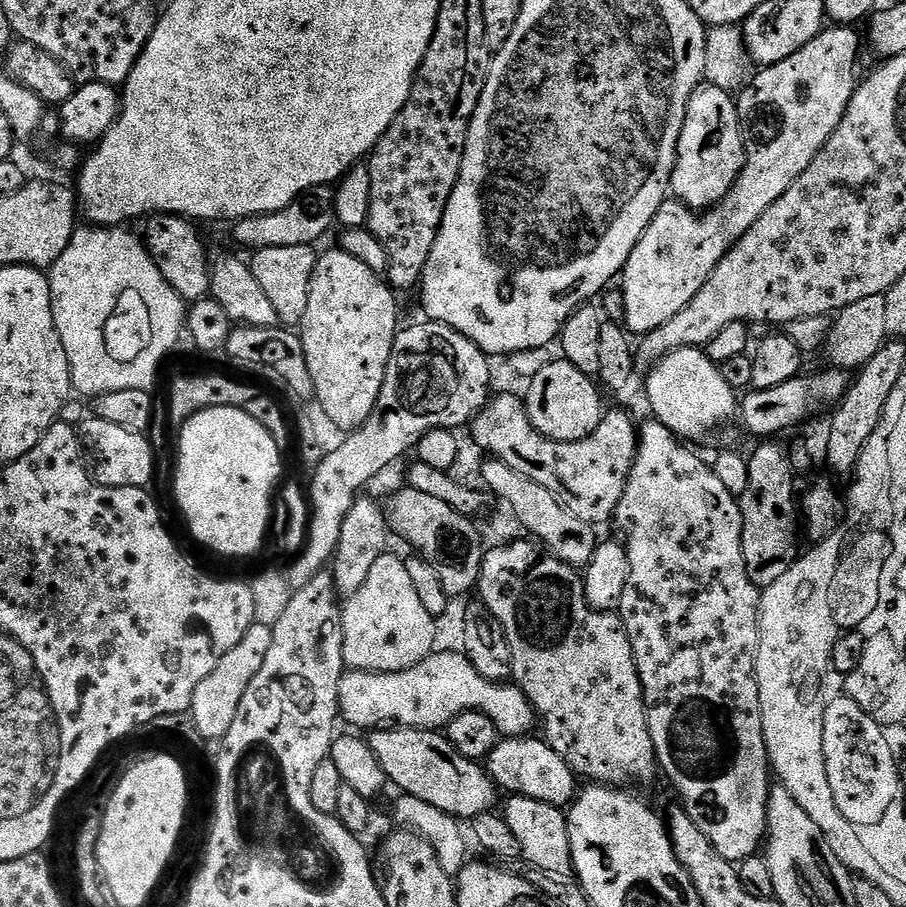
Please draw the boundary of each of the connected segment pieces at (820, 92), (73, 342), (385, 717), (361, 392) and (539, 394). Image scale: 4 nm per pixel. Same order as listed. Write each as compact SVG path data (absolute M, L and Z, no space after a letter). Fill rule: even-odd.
M852 26L825 27L818 38L814 38L814 42L806 42L806 46L798 50L798 54L790 54L786 62L760 68L757 76L753 80L751 77L743 85L736 100L736 109L744 139L744 169L740 171L740 177L734 182L726 198L722 198L719 204L713 204L703 215L675 198L665 200L658 214L654 214L638 246L634 246L622 273L623 327L629 333L637 332L637 337L642 338L647 332L658 330L658 326L670 322L670 318L674 318L674 314L678 314L678 310L682 310L682 306L686 306L686 302L690 302L690 298L694 298L694 294L698 294L698 290L706 286L706 278L714 274L714 266L722 262L722 258L739 242L742 234L746 234L746 230L750 230L750 226L754 226L754 222L758 222L758 218L762 218L762 214L766 214L766 210L770 210L770 206L774 206L774 202L778 202L778 198L782 198L782 194L786 194L786 190L790 190L790 186L794 186L798 178L802 178L806 166L814 162L818 150L826 146L830 134L838 130L838 122L842 122L850 106L850 98L861 83L862 36L856 31Z
M80 226L76 233L70 238L70 246L62 250L62 258L54 262L50 269L50 279L48 285L52 291L52 309L54 310L54 326L58 330L58 338L66 350L66 358L70 362L72 371L72 386L77 393L95 398L105 396L108 392L118 390L142 390L146 393L153 391L156 384L156 371L160 368L160 363L171 354L176 348L176 343L180 340L180 332L186 328L186 302L175 290L162 278L162 270L154 262L154 258L148 253L148 247L144 245L143 239L132 232L123 232L125 229L120 226Z
M437 650L427 656L418 666L410 666L410 670L401 672L354 672L345 671L342 682L338 686L338 702L343 723L353 724L353 729L379 730L385 726L401 728L422 728L425 730L444 730L458 714L481 712L498 726L501 737L527 737L532 727L537 727L538 717L526 694L512 682L487 680L467 658L463 651L443 652Z
M333 250L317 259L310 282L310 302L306 302L306 314L298 325L298 335L306 354L306 367L310 369L314 400L339 427L347 430L360 428L368 421L378 402L398 331L395 295L397 293L389 287L384 276L374 274L370 266L358 262L358 258L352 258L350 254Z
M553 359L552 364L543 367L527 386L528 417L532 425L546 438L557 440L560 444L578 442L594 434L594 430L604 419L605 409L600 408L602 392L597 381L589 373L578 370L578 366L574 366L569 360Z

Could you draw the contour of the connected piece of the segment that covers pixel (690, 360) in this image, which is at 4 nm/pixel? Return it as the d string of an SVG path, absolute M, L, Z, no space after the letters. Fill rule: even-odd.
M679 348L651 365L649 376L646 376L646 396L648 392L648 404L652 407L651 415L662 426L666 426L678 438L693 442L699 436L707 434L711 428L724 424L728 419L735 417L738 412L738 392L722 378L720 366L709 358L704 348Z

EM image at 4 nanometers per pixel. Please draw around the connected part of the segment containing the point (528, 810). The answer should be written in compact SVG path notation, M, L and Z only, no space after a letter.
M509 795L507 799L504 808L502 804L502 815L510 822L510 830L514 830L518 846L522 846L523 863L526 862L528 868L542 870L551 880L575 881L576 871L570 854L570 834L565 809L524 796Z

